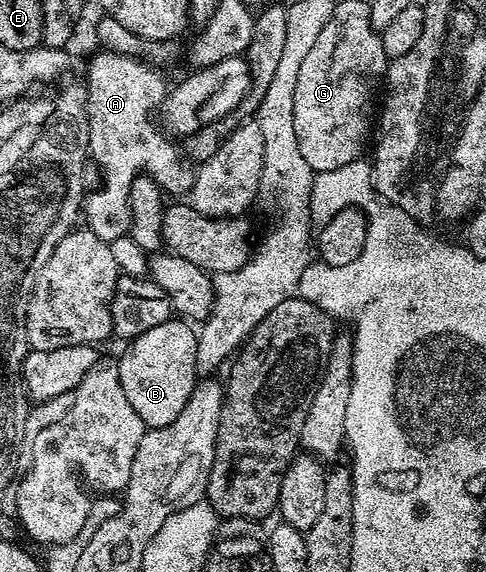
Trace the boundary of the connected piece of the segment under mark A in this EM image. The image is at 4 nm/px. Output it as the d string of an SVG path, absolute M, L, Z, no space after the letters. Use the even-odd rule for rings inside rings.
M100 51L97 52L97 54L97 57L93 59L88 67L88 81L86 80L86 88L88 91L88 151L94 165L96 161L97 167L100 168L100 186L98 186L93 193L91 190L91 192L87 194L86 200L82 205L82 221L87 229L94 231L94 235L98 235L98 239L102 239L109 243L116 243L116 240L118 240L120 236L123 238L128 231L130 221L130 187L134 183L136 177L141 175L151 177L152 182L165 194L184 193L184 195L188 195L191 194L192 191L192 178L194 173L191 168L188 170L189 162L182 156L181 146L179 149L179 147L175 145L177 142L173 140L173 138L154 120L154 114L159 110L161 103L164 102L164 96L167 95L170 88L170 82L160 74L163 72L161 72L157 66L149 65L147 61L138 61L131 57L127 57L126 55L118 55L117 53L109 53L107 51Z

